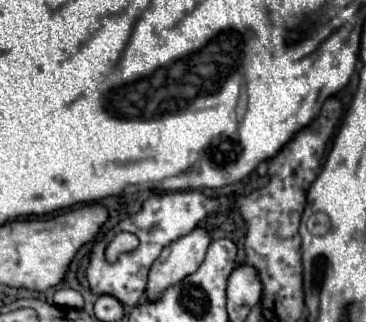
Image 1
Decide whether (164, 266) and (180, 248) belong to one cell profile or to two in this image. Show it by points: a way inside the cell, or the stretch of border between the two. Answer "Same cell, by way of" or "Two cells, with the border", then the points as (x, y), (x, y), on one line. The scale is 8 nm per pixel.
Same cell, by way of (165, 266)

